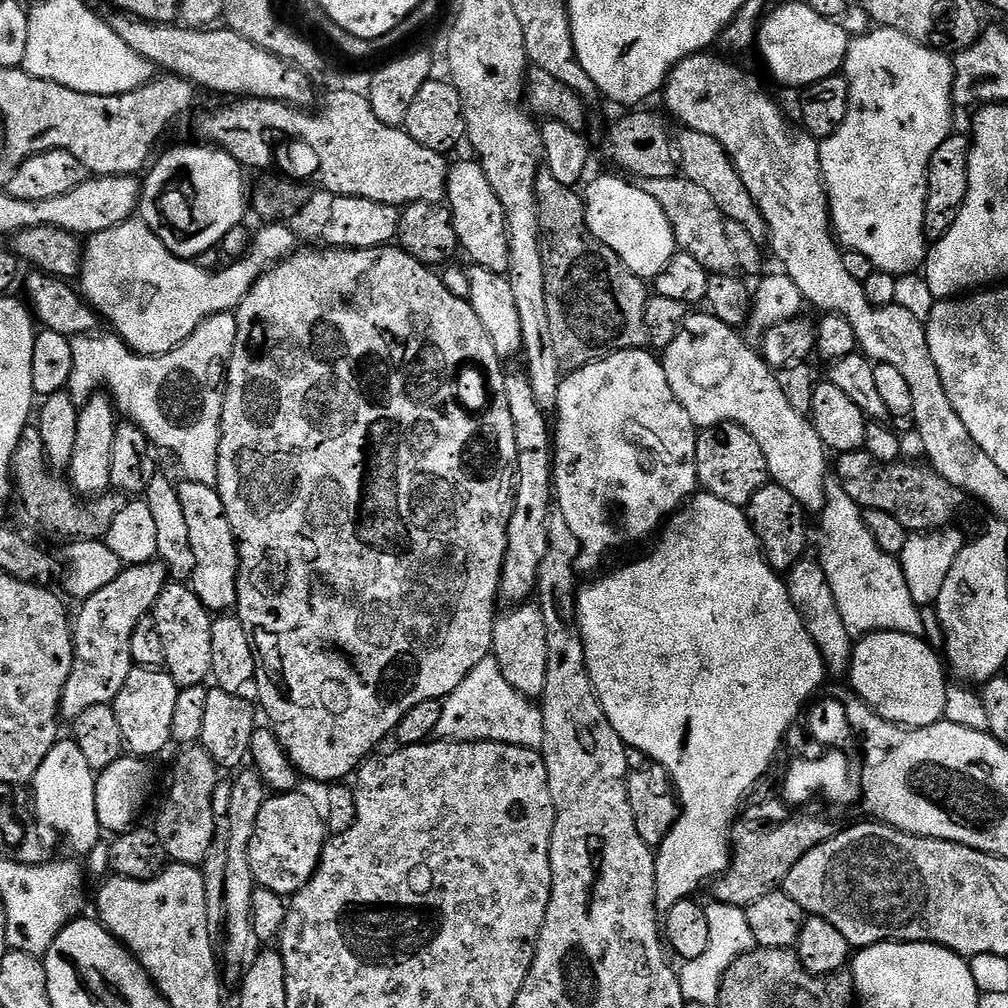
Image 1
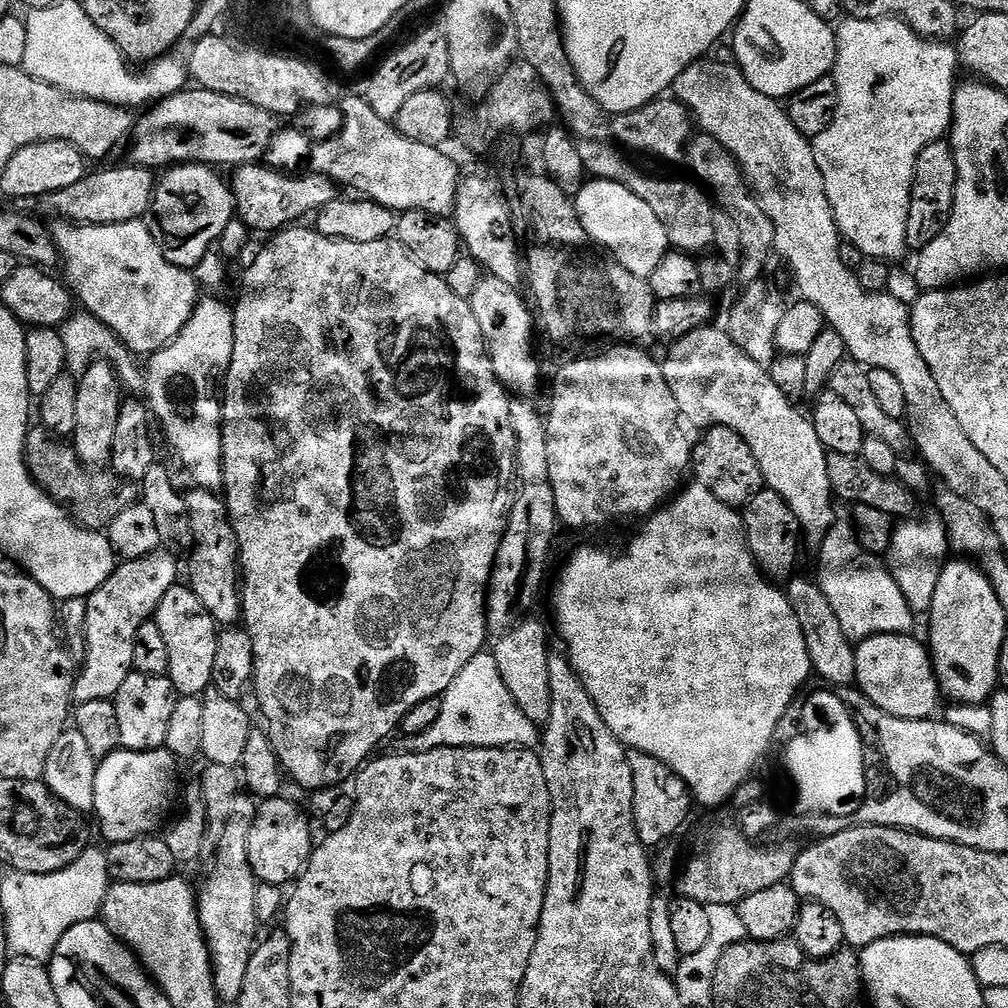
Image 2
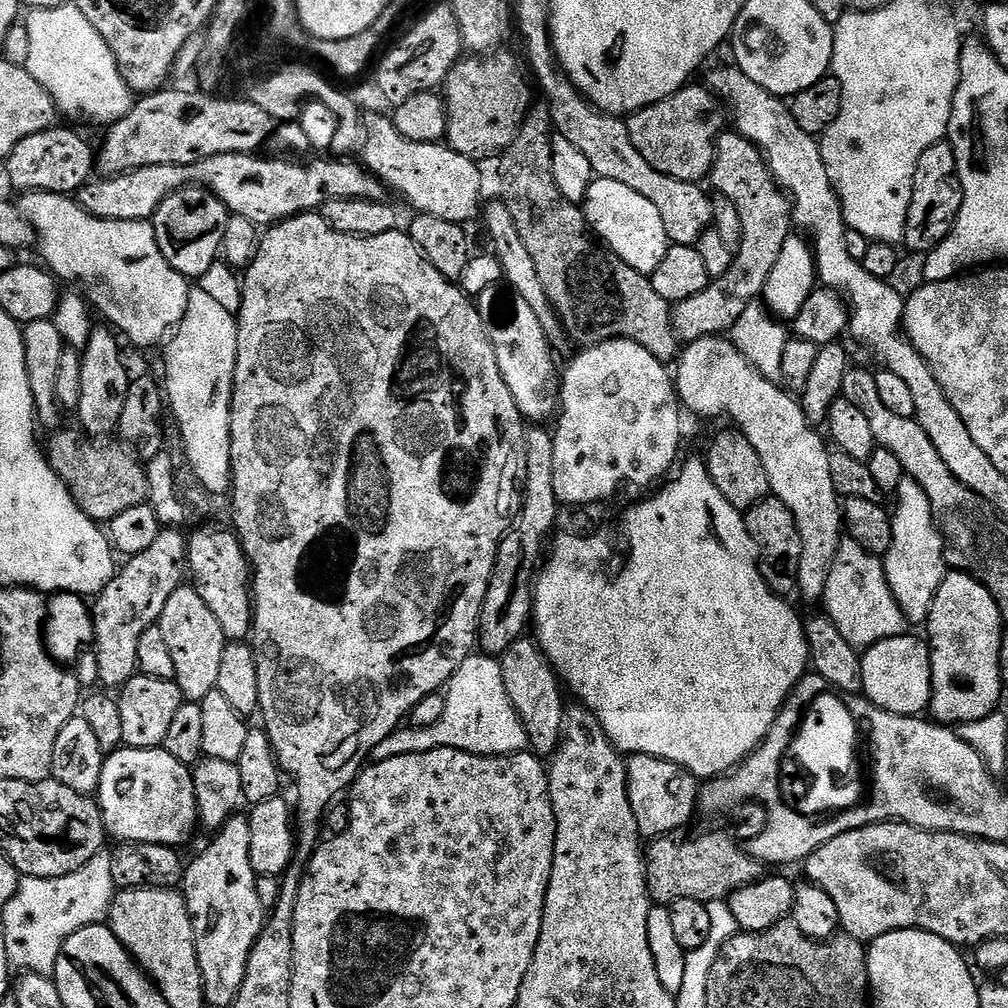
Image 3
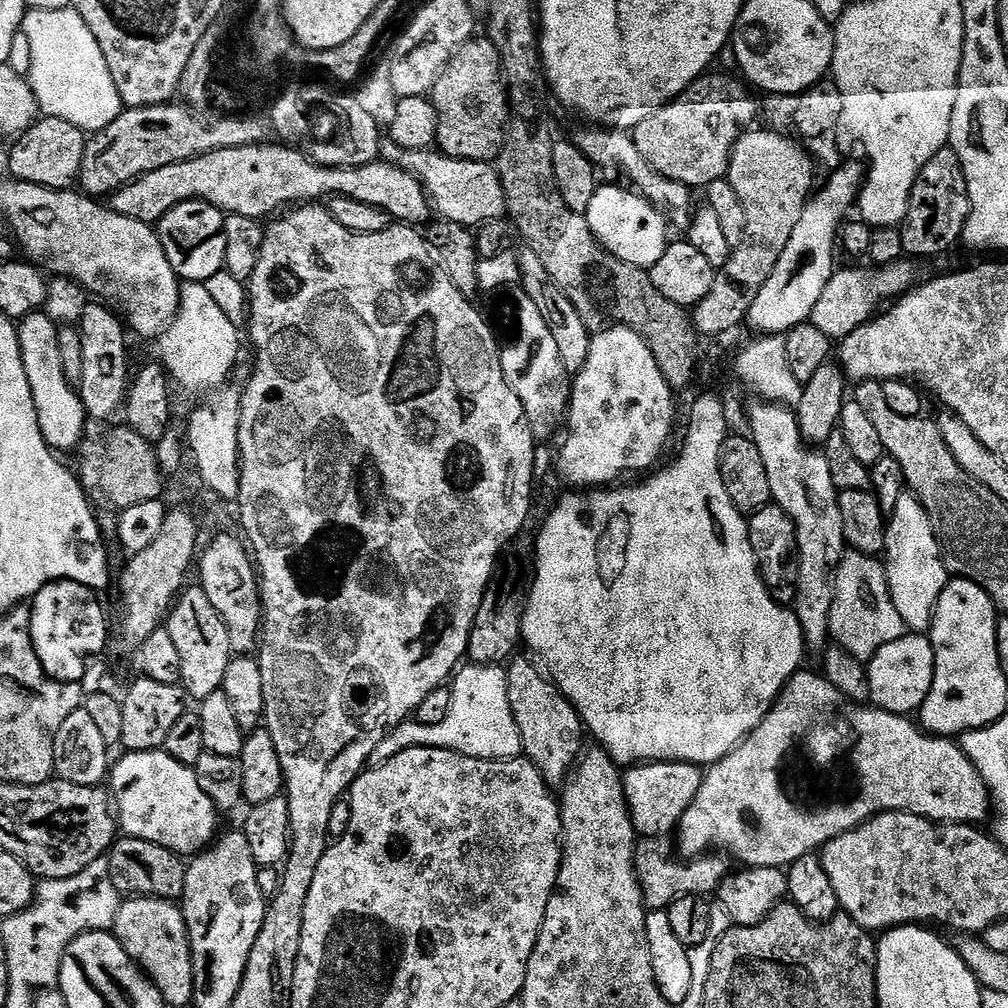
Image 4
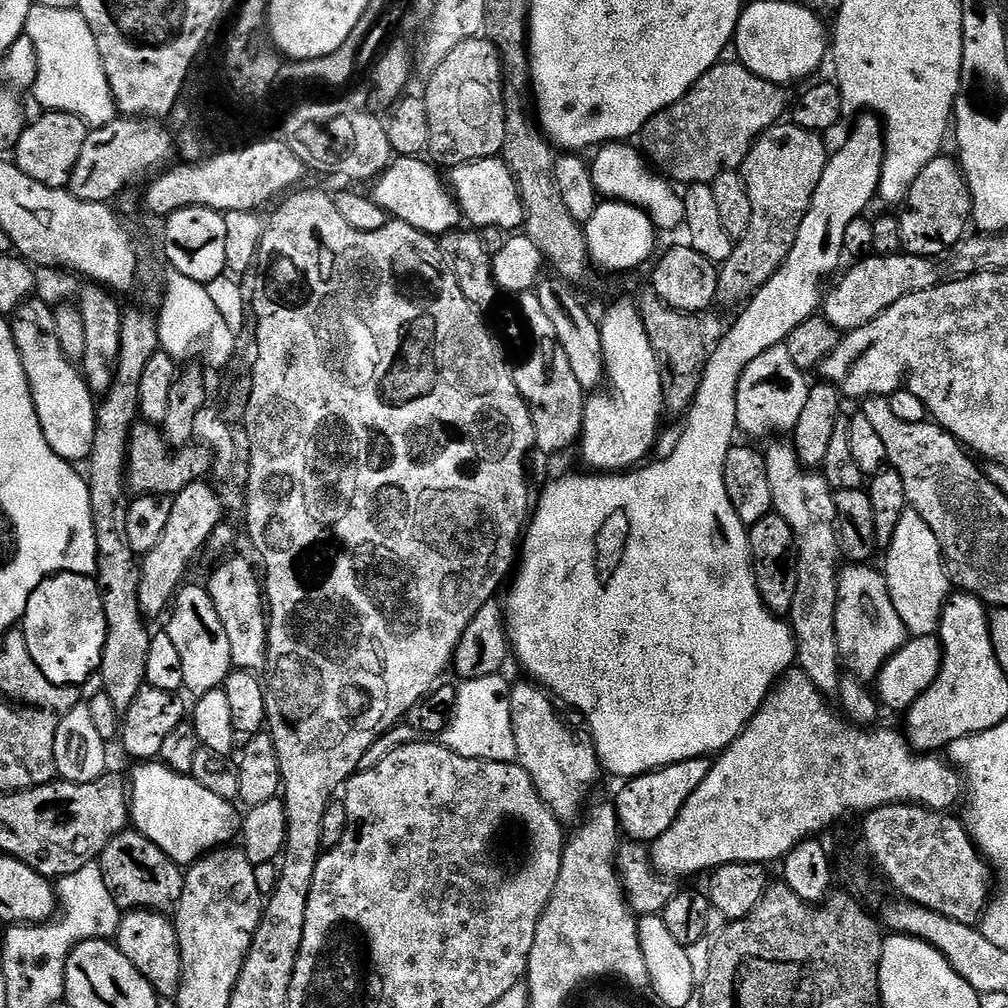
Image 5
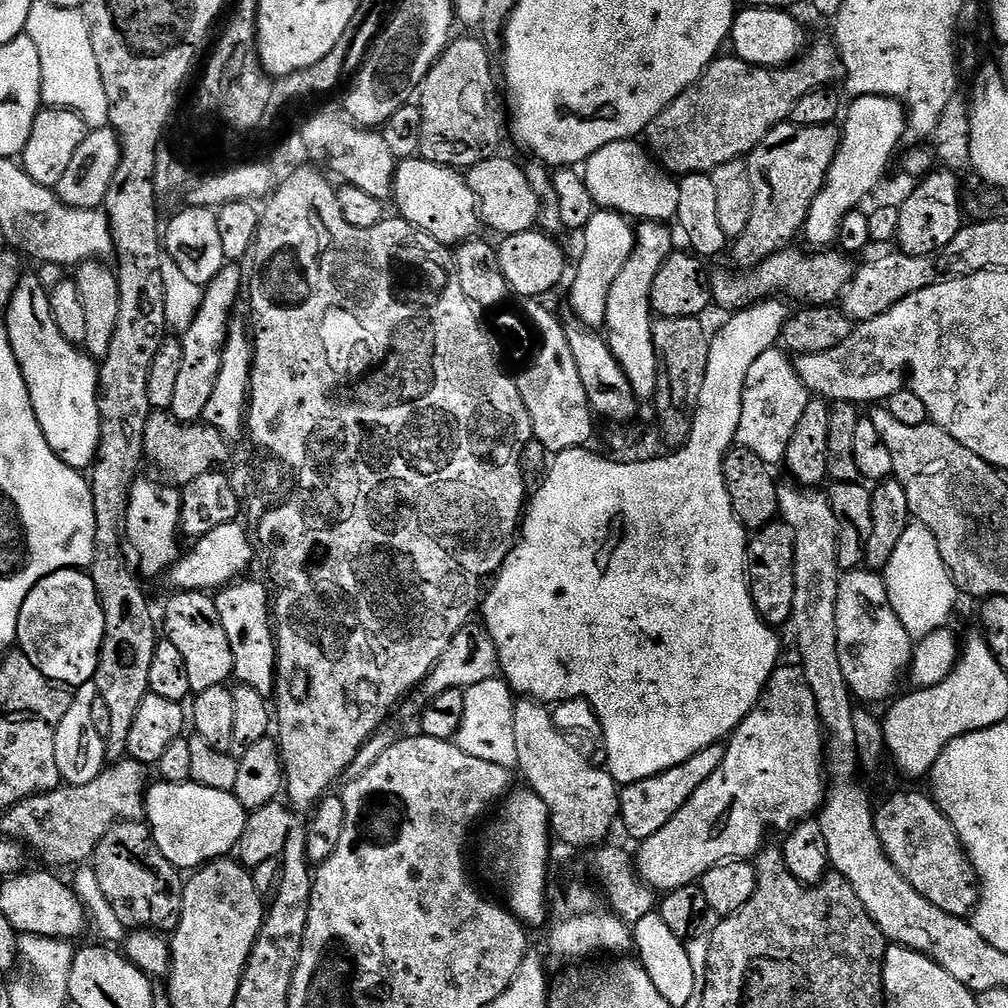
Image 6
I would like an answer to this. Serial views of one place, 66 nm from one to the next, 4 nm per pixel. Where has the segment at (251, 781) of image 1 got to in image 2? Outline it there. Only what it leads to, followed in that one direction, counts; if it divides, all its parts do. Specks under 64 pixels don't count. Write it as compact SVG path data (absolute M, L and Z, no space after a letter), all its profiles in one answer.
M239 794L231 803L226 834L218 846L217 856L207 869L208 877L198 888L200 925L204 940L212 956L212 977L216 994L228 1006L235 1005L242 994L242 982L246 979L246 966L250 966L252 950L258 943L258 921L254 910L254 890L258 883L250 866L250 830L254 826L257 801L251 795Z

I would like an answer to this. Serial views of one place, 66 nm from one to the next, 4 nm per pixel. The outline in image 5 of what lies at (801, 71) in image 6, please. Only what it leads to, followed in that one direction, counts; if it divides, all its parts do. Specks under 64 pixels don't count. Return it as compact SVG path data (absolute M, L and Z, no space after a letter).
M741 63L715 64L683 98L646 122L643 155L677 185L711 184L722 173L737 171L756 139L785 119L790 96L788 100L784 92L781 85L758 78Z

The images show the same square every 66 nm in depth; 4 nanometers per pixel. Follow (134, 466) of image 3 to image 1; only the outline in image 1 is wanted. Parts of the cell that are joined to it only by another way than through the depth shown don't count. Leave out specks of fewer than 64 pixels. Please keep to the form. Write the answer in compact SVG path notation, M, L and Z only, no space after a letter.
M35 426L22 430L22 438L12 455L12 475L15 499L20 499L20 508L32 524L65 536L65 541L100 540L107 537L114 518L124 509L125 497L120 494L96 494L85 498L72 487L67 479L52 476L54 469L46 458L46 446L42 446L42 434Z

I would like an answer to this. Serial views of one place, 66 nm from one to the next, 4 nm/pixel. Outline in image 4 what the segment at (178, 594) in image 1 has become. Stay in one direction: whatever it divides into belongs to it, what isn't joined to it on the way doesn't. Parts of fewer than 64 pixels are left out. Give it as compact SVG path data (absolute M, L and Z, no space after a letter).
M188 586L181 591L166 617L166 627L182 658L180 684L185 693L191 699L193 696L193 701L199 702L221 691L226 678L226 666L230 666L234 653L230 646L230 634L226 634L226 622L222 622L218 610L214 610L210 598L206 598L199 586Z

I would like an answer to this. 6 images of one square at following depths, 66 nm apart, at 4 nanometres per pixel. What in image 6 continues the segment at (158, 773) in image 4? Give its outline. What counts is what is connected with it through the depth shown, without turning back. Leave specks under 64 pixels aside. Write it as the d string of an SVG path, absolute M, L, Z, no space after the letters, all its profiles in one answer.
M156 782L148 790L148 815L146 823L152 829L152 837L166 854L166 858L174 867L181 870L195 870L210 860L219 860L227 857L228 852L237 847L242 838L242 830L246 830L249 809L242 806L242 802L236 797L235 791L224 791L222 789L211 789L195 782L182 784L169 784L167 782Z

